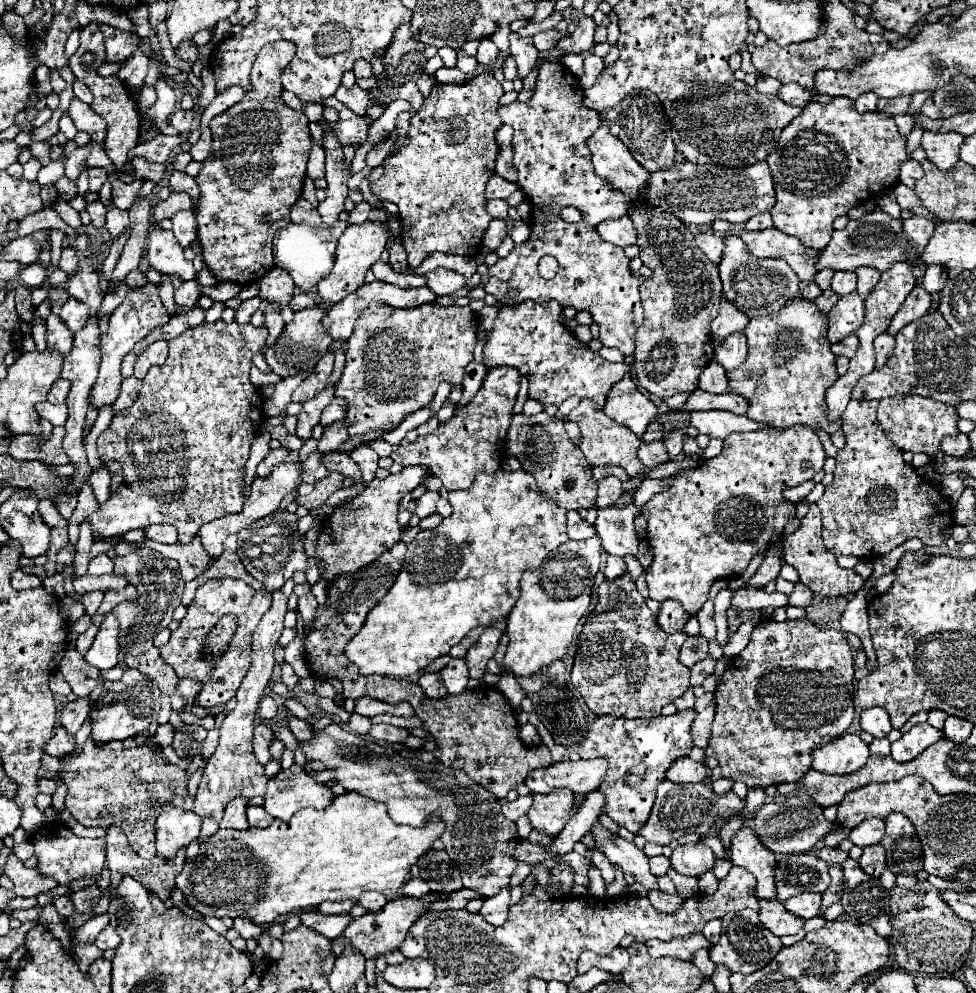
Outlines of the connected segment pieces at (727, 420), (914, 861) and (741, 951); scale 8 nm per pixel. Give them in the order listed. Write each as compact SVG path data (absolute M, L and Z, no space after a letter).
M695 412L691 424L711 438L727 438L731 432L753 432L763 430L765 424L759 424L747 416L733 412Z
M901 812L889 814L885 818L885 824L887 832L881 844L887 850L887 868L893 874L915 876L917 872L923 870L923 850L915 826Z
M755 910L729 912L721 922L723 922L721 940L713 948L709 948L709 956L715 964L725 964L731 972L753 974L755 970L767 966L775 958L775 954L783 948L781 940L761 924L759 914Z

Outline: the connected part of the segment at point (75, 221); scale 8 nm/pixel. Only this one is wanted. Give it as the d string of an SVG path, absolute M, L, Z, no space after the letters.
M59 202L55 204L55 210L59 212L59 216L65 220L65 224L69 224L71 228L79 230L81 228L81 220L79 220L79 214L69 206L69 202Z

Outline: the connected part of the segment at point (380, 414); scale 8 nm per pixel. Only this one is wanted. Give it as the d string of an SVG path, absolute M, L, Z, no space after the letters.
M373 302L361 312L361 318L355 324L355 330L347 344L347 364L339 386L335 388L335 396L345 398L349 402L349 410L345 416L345 424L349 436L365 434L371 428L389 428L391 424L401 422L405 416L417 412L427 406L439 382L461 384L465 366L473 360L473 348L477 342L477 316L469 310L469 306L439 306L439 304L423 304L421 308L393 308L383 302Z

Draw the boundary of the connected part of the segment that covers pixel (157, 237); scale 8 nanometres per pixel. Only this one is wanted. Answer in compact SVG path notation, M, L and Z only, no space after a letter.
M153 228L147 242L147 260L149 264L163 274L179 274L183 280L195 280L195 268L185 260L181 246L177 244L171 230Z

